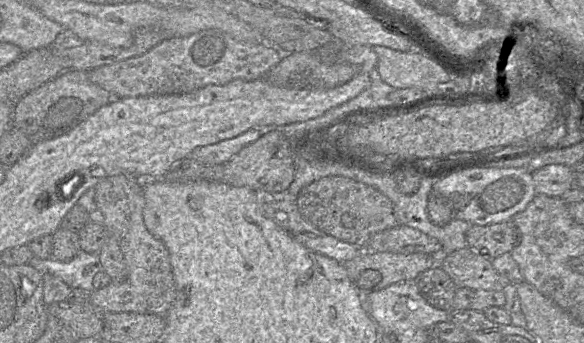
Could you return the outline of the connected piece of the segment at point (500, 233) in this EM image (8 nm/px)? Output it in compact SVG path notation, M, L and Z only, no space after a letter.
M511 220L490 225L472 224L466 232L467 247L489 260L511 252L520 241L521 233Z

